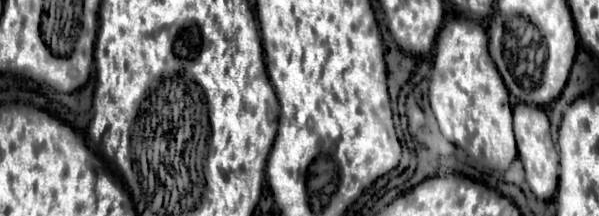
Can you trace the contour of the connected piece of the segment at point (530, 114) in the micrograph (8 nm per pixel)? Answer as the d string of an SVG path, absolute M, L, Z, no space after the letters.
M518 103L514 107L514 135L518 143L518 157L524 163L526 181L532 189L532 193L538 199L552 199L558 189L558 169L560 169L560 157L556 151L556 145L550 135L550 119L544 113L542 107Z

